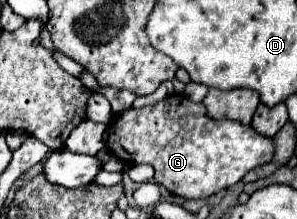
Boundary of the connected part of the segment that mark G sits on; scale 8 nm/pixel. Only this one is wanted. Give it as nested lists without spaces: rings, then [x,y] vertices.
[[[172,94],[158,104],[144,108],[130,108],[120,114],[108,126],[106,148],[110,154],[124,162],[150,164],[154,168],[154,180],[166,186],[172,194],[182,198],[208,198],[222,188],[228,188],[244,178],[256,166],[262,166],[272,160],[274,140],[256,132],[250,124],[242,124],[238,120],[214,120],[208,116],[204,102],[192,102],[182,94]]]

